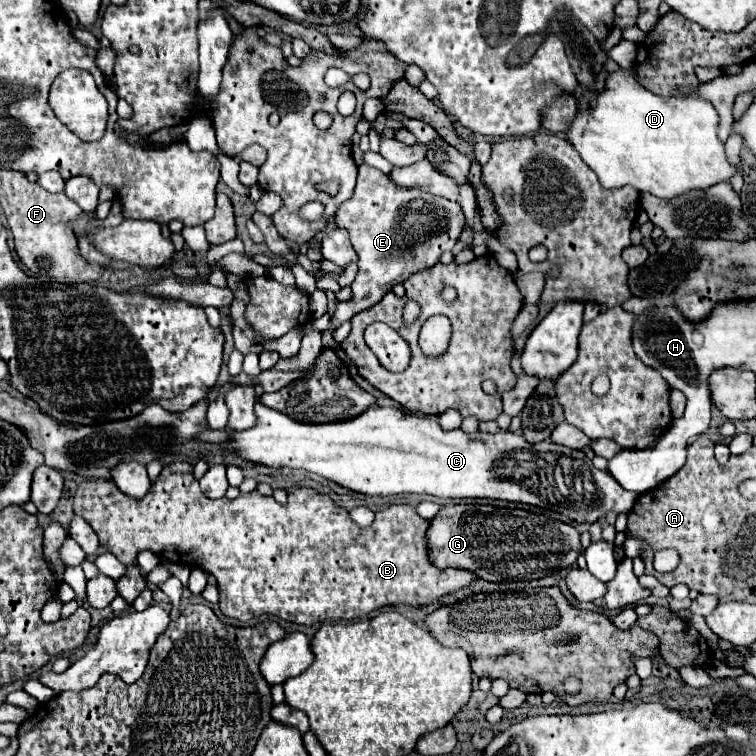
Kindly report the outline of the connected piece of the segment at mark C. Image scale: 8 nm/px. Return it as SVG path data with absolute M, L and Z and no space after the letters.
M255 402L255 414L259 418L257 426L245 432L233 432L231 442L233 450L241 452L241 458L255 464L267 466L291 466L315 472L327 480L333 480L349 490L363 494L433 494L439 498L497 498L509 502L535 504L541 508L553 508L571 520L577 522L595 522L605 518L609 510L629 512L629 508L637 500L637 492L629 492L621 488L609 472L597 470L591 464L591 458L583 450L571 450L545 440L541 444L529 444L521 434L499 430L497 434L473 432L467 434L461 428L443 430L437 418L405 414L401 408L369 408L363 416L355 416L355 420L339 422L339 424L303 424L295 422L281 412L275 412Z

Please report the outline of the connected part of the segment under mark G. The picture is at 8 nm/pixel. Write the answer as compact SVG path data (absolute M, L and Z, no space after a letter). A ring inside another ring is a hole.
M491 504L443 506L427 530L429 560L439 568L457 566L489 582L539 580L569 568L583 554L581 534L567 522L543 520L525 508L499 508Z

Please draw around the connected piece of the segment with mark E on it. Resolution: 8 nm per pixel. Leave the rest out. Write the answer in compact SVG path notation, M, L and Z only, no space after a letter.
M367 164L359 166L357 188L351 200L337 210L335 224L349 230L351 244L359 256L359 272L351 284L351 302L339 302L329 328L351 320L357 312L375 306L393 286L403 284L417 272L433 268L443 252L453 250L465 226L463 212L457 202L431 196L423 190L401 190L387 176Z

